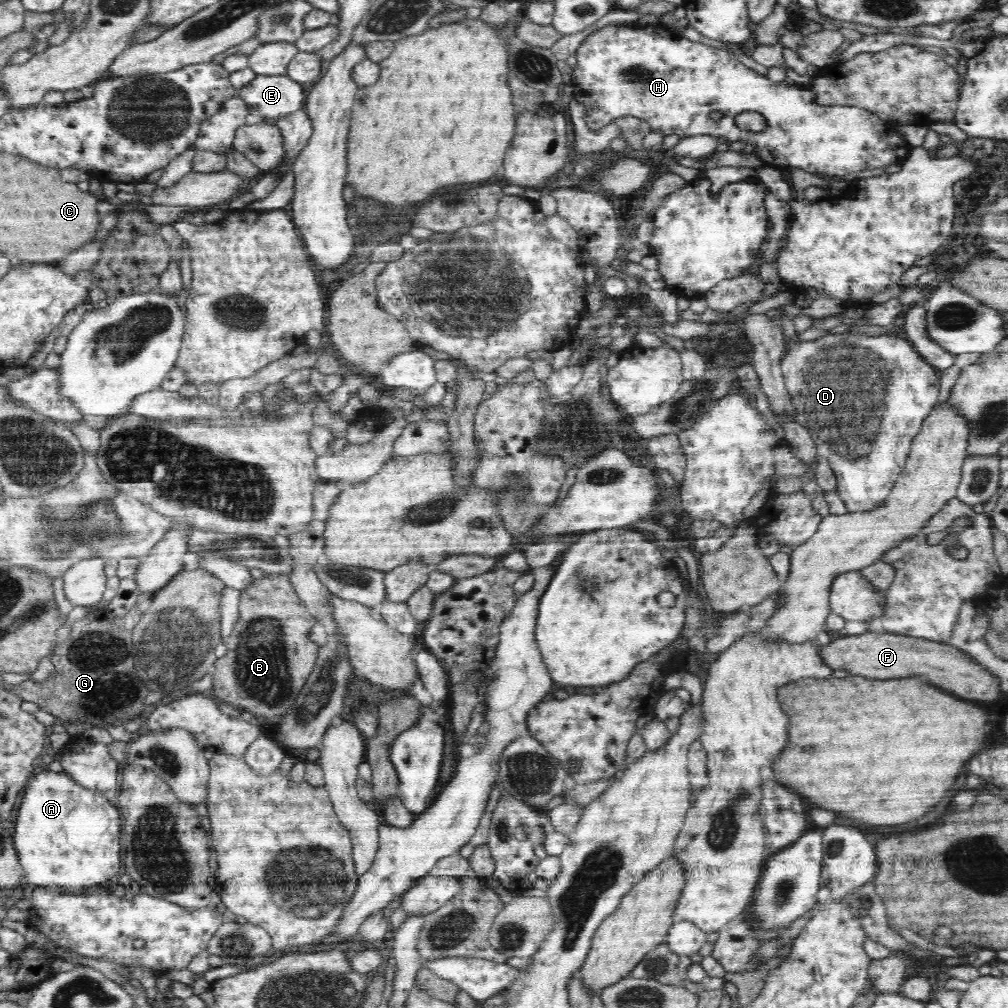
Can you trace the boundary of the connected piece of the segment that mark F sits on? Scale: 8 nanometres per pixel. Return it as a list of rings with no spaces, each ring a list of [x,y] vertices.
[[[866,632],[860,635],[846,635],[836,639],[819,650],[824,664],[834,670],[848,670],[852,674],[869,679],[886,680],[894,678],[912,678],[912,676],[928,676],[938,688],[952,692],[954,696],[966,700],[992,702],[1003,694],[1000,680],[990,670],[980,668],[972,658],[962,654],[958,648],[948,644],[936,644],[930,640],[916,640],[908,636],[898,636],[890,632]]]

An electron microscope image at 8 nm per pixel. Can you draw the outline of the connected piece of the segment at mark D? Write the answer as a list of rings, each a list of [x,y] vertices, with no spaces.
[[[846,332],[810,342],[787,340],[786,346],[781,371],[786,389],[792,394],[796,419],[808,429],[817,444],[819,457],[824,458],[834,471],[835,491],[844,501],[848,513],[878,508],[888,498],[896,476],[902,472],[910,454],[910,444],[920,430],[922,420],[940,398],[940,371],[918,356],[911,342],[887,335],[850,335]]]

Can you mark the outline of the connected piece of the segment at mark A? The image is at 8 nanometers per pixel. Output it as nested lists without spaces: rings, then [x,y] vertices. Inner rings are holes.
[[[40,768],[30,780],[28,780],[27,787],[23,791],[24,796],[22,797],[22,804],[16,809],[17,819],[15,822],[14,847],[19,858],[21,869],[24,872],[24,882],[29,883],[32,887],[45,887],[46,889],[56,890],[60,893],[78,894],[80,892],[85,892],[88,886],[109,883],[109,880],[113,876],[116,876],[120,870],[123,870],[123,859],[120,858],[120,854],[123,853],[120,848],[120,846],[122,846],[122,844],[120,844],[120,832],[122,832],[122,830],[120,830],[120,828],[122,828],[122,824],[120,824],[120,822],[122,822],[121,817],[118,816],[119,811],[117,810],[115,803],[108,801],[100,791],[86,788],[81,784],[74,782],[74,779],[64,772],[59,773]]]

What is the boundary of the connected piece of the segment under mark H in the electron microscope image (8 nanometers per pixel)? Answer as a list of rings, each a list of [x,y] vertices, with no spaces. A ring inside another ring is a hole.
[[[661,22],[657,24],[639,25],[637,23],[632,25],[615,25],[615,26],[604,26],[592,31],[578,47],[575,52],[577,63],[573,68],[573,77],[571,85],[574,86],[574,99],[576,99],[585,108],[586,125],[588,129],[598,132],[603,127],[608,127],[615,123],[617,119],[624,116],[632,116],[636,119],[644,120],[650,127],[651,130],[661,132],[663,136],[670,136],[675,134],[676,136],[692,137],[697,135],[710,135],[716,138],[726,138],[728,143],[731,142],[745,142],[746,145],[752,146],[754,151],[757,153],[758,158],[763,162],[764,165],[774,166],[778,169],[784,168],[802,168],[804,172],[810,172],[810,174],[816,174],[818,176],[826,177],[842,177],[845,174],[851,172],[860,172],[860,170],[872,170],[873,168],[886,167],[889,164],[903,164],[908,158],[909,152],[914,148],[906,139],[902,139],[901,134],[898,134],[898,130],[894,127],[888,126],[881,118],[878,118],[875,114],[872,114],[865,108],[858,108],[856,106],[818,106],[815,102],[816,93],[810,87],[802,87],[800,85],[788,86],[784,82],[773,82],[766,75],[760,75],[758,72],[746,67],[740,63],[738,57],[726,49],[717,49],[703,42],[692,42],[689,39],[678,34],[676,31],[672,31],[667,26],[664,26]],[[756,111],[764,115],[768,128],[761,132],[753,132],[738,129],[734,118],[736,114],[740,112],[752,112]],[[710,113],[722,113],[722,118],[713,120]]]

